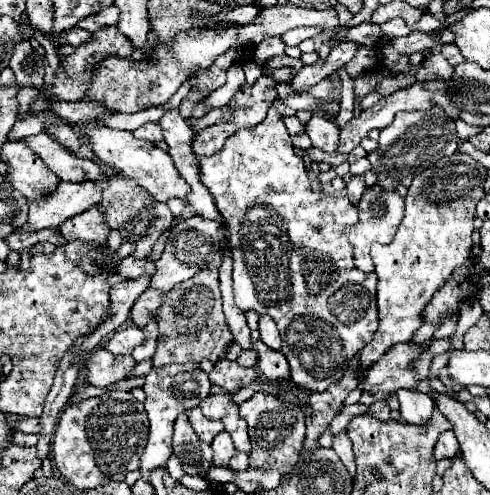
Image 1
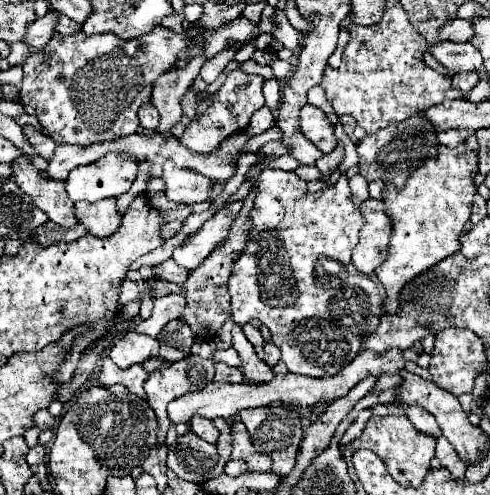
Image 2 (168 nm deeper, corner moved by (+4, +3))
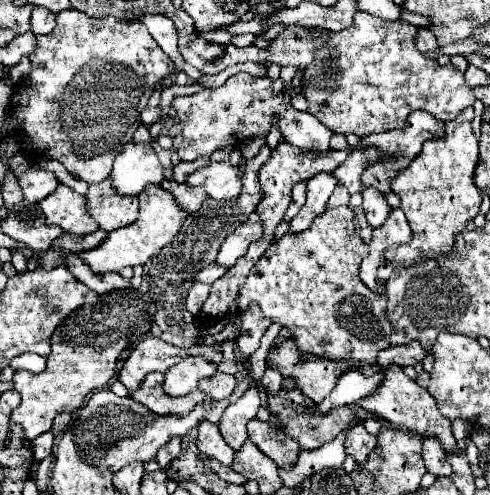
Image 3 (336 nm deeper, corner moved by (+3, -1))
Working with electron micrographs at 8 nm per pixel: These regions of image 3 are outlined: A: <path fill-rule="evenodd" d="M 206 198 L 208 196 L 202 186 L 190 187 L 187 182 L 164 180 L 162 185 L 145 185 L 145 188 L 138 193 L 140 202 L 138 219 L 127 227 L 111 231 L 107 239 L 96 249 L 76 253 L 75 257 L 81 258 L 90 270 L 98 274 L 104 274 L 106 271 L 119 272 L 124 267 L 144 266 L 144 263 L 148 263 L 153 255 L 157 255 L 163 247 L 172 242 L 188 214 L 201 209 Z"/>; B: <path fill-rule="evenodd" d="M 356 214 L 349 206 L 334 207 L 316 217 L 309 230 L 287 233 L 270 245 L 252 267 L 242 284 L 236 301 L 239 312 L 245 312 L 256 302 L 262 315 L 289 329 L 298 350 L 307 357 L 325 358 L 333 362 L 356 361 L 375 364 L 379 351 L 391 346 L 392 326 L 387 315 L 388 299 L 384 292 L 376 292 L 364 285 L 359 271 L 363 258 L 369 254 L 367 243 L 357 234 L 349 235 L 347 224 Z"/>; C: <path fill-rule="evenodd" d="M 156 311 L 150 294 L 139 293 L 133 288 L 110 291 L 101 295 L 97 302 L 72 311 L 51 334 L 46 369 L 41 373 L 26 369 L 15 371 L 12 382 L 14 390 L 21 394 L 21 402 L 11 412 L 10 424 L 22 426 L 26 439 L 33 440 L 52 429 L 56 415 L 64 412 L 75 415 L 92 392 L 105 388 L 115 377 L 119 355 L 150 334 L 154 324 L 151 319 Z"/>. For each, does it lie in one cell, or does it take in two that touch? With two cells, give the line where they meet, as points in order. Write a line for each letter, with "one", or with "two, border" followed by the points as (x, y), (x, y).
A: two, border (161, 187), (175, 199), (175, 202), (187, 214)
B: one
C: one

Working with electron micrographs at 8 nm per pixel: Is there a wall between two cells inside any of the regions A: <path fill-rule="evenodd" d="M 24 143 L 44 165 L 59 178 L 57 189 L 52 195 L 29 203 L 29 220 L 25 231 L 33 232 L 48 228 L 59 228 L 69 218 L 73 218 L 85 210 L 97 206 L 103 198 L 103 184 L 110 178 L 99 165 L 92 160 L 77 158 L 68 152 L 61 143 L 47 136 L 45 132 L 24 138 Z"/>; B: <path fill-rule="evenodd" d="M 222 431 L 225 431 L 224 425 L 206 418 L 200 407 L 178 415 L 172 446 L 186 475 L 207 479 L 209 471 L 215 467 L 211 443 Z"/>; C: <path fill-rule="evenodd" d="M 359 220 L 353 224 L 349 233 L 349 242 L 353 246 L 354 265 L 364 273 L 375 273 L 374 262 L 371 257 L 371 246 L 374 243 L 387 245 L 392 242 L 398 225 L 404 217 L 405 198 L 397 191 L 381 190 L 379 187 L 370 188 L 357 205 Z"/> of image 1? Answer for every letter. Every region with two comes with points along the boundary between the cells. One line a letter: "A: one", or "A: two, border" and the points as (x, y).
A: two, border (61, 181), (85, 181), (91, 178), (102, 184)
B: two, border (186, 412), (187, 420), (197, 436), (203, 442), (210, 444)
C: one

